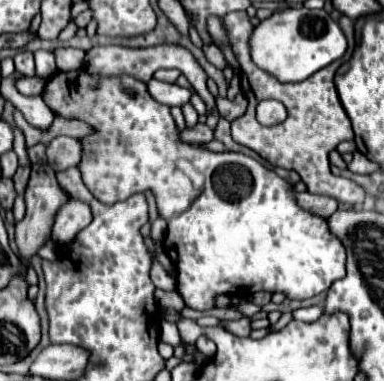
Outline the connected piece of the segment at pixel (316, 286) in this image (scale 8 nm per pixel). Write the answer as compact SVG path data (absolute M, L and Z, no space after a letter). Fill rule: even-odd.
M84 69L80 71L70 71L70 73L54 73L52 75L52 83L48 83L48 99L44 99L46 105L56 113L56 115L62 115L66 119L80 119L80 121L86 121L90 123L96 133L90 135L90 137L84 137L84 155L82 155L82 161L78 165L78 169L82 171L82 179L86 183L86 187L90 189L90 193L100 199L102 203L116 203L116 201L124 201L128 199L130 195L134 193L142 193L146 189L152 189L152 193L156 195L156 203L158 203L158 213L162 219L166 219L168 223L168 229L166 229L166 237L164 237L164 251L170 255L172 263L176 265L176 271L178 271L178 277L176 277L176 289L178 293L182 295L186 307L192 307L196 311L208 311L214 307L216 303L216 297L218 295L234 295L234 297L250 297L252 293L256 291L268 291L268 293L284 293L286 299L310 299L322 291L328 291L328 287L336 281L336 279L342 279L346 275L346 269L344 269L344 247L340 247L340 241L328 233L328 223L326 219L310 213L310 211L304 211L298 201L296 201L296 195L294 195L294 187L282 179L280 175L276 175L272 169L264 167L262 163L258 163L256 159L248 157L248 155L242 155L242 153L232 153L232 151L224 151L224 153L214 153L214 151L208 151L208 149L202 149L198 145L188 145L188 143L180 143L178 141L178 131L176 131L176 125L174 125L174 119L172 119L172 113L170 113L170 107L168 105L162 105L158 101L154 101L146 89L146 83L138 81L138 79L132 79L132 77L124 77L124 79L96 79L92 75L88 75ZM126 89L132 89L136 95L126 95ZM180 161L186 161L184 167L188 165L192 171L186 171L184 167L180 167Z

